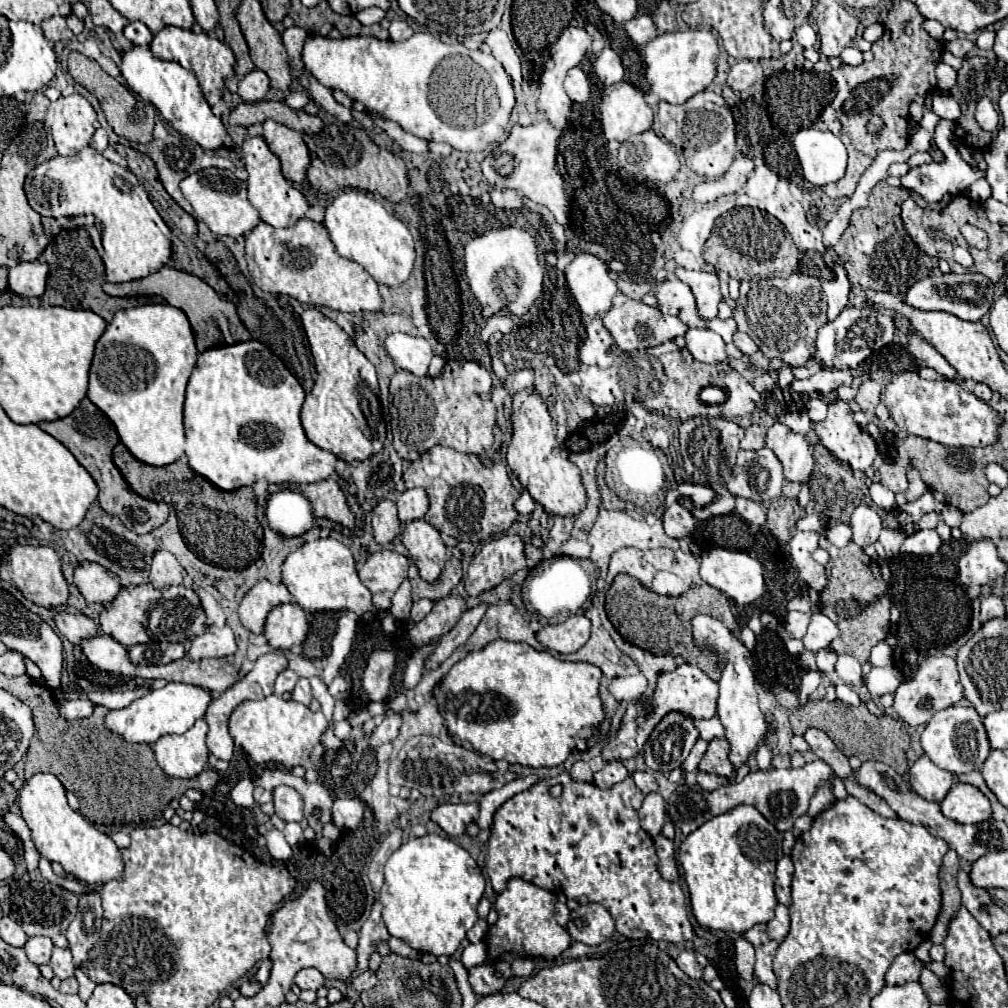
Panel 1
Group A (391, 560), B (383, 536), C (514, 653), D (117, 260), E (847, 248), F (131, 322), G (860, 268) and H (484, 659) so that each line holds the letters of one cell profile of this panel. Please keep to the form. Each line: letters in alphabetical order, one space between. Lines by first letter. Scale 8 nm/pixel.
A
B
C H
D
E G
F

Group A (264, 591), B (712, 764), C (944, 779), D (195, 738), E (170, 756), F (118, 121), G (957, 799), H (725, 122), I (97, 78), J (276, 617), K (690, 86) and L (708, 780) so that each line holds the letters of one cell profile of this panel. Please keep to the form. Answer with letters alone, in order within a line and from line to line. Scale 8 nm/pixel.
A
B
C
D E
F I
G
H
J
K
L

